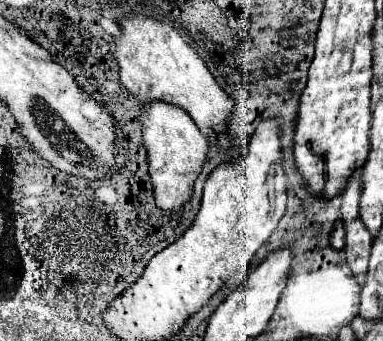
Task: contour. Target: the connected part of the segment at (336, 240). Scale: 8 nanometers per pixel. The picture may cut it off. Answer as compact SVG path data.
M337 220L337 222L335 222L335 228L333 228L333 232L331 232L331 248L341 250L343 244L345 244L345 228L343 228L343 222Z

